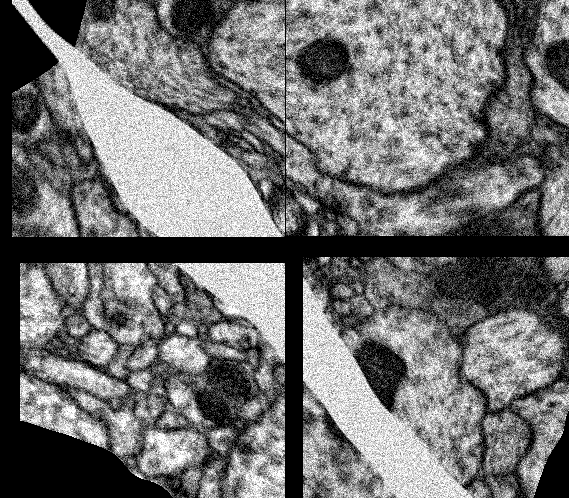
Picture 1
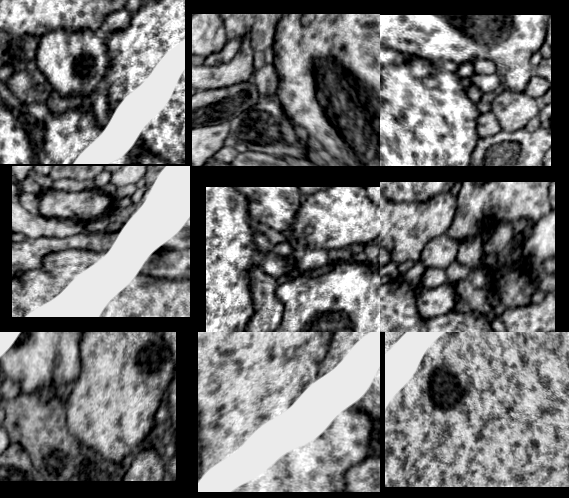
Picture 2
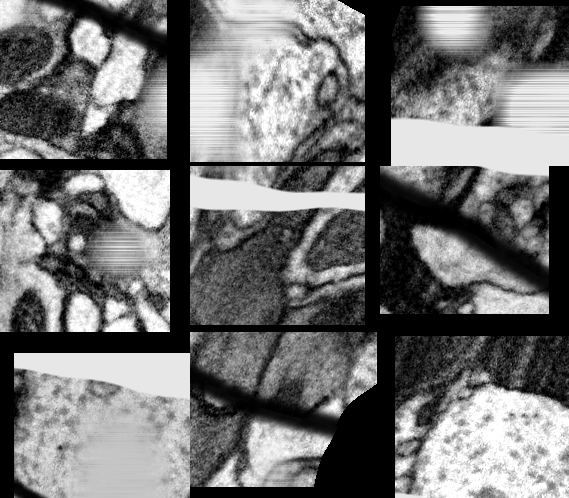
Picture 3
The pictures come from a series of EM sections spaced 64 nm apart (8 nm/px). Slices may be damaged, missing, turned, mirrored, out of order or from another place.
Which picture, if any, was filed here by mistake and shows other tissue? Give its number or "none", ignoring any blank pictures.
3

